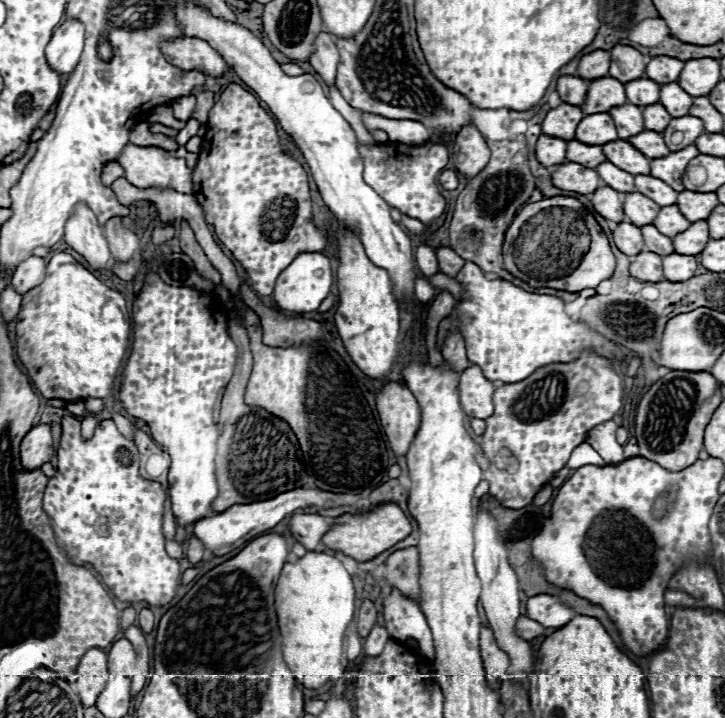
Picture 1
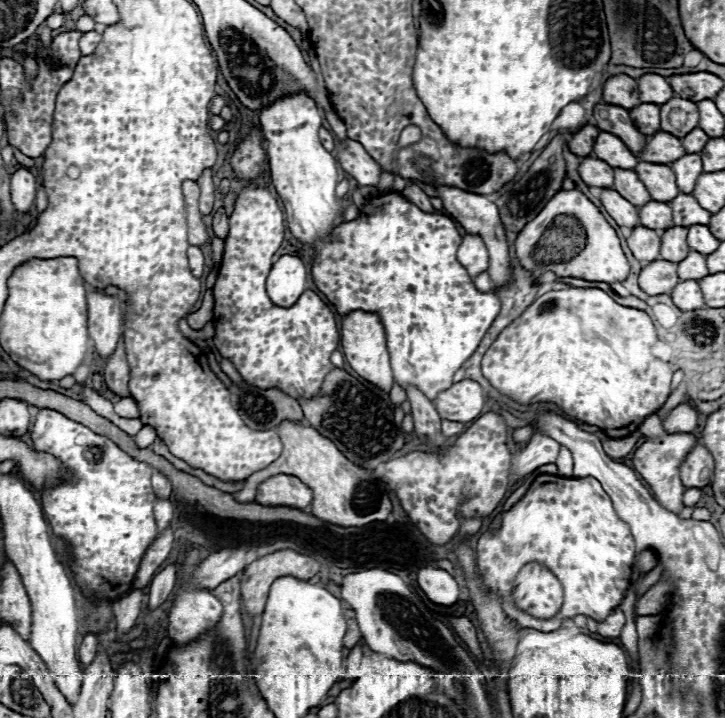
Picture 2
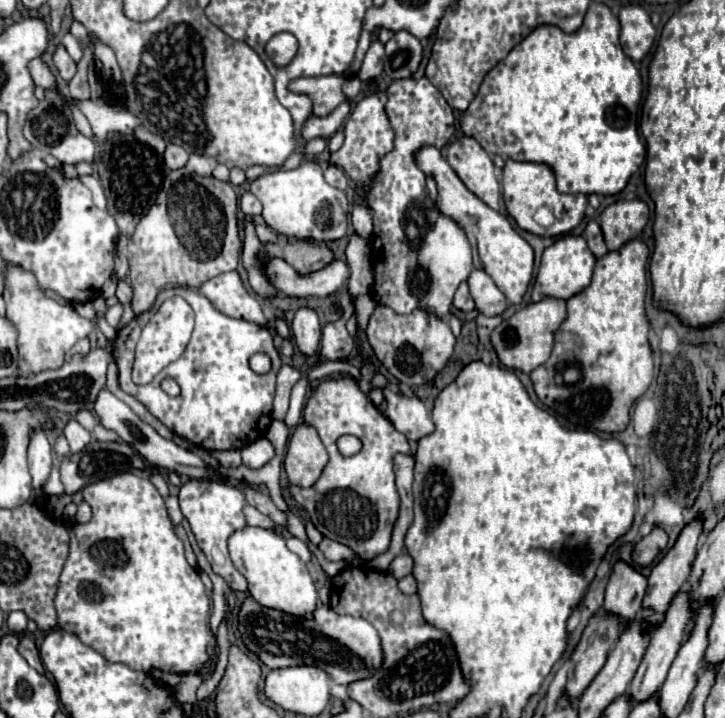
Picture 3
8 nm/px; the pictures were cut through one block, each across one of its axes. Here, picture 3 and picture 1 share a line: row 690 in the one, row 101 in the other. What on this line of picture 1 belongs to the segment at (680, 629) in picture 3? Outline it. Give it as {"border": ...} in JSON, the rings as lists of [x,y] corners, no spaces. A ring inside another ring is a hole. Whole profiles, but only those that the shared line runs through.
{"border":[[[636,78],[624,84],[626,88],[626,98],[630,104],[636,106],[648,106],[648,104],[656,104],[658,96],[660,96],[660,84],[656,84],[654,80],[648,78]]]}

